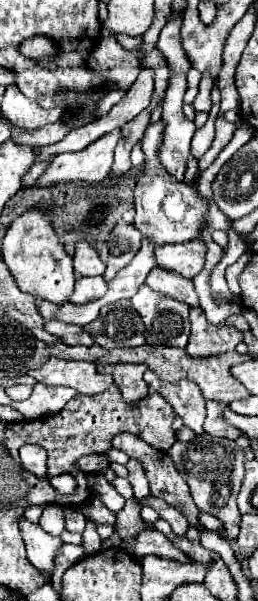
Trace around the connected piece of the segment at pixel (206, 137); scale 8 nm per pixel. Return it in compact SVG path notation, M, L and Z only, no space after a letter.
M215 104L213 110L209 112L209 120L205 122L205 126L203 126L201 130L197 130L197 136L195 136L195 154L193 154L193 156L197 156L197 158L201 158L203 152L207 152L209 144L213 142L213 124L215 124L217 112L219 112L219 108L217 108L217 104Z

